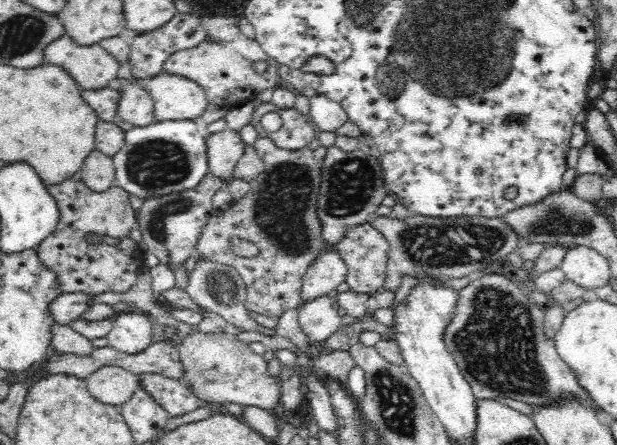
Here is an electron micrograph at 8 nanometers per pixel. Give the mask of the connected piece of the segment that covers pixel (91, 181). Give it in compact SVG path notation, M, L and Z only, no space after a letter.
M94 150L88 154L80 168L80 178L94 192L104 192L115 182L113 158Z

